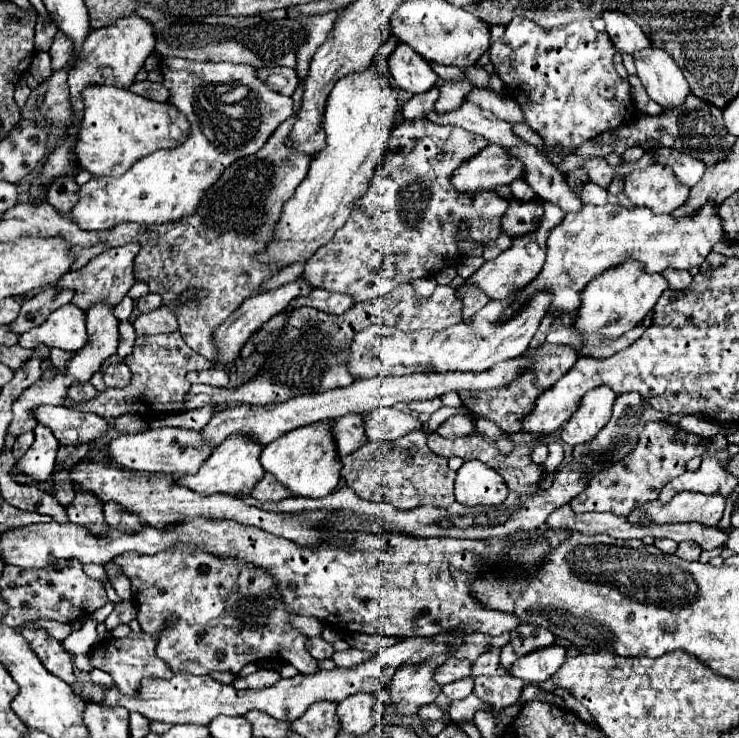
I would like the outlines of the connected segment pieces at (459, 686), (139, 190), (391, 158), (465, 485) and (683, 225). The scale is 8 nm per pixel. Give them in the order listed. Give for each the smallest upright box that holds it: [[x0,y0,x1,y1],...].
[[443,677,473,699],[73,59,293,231],[303,117,509,303],[455,463,507,507],[501,203,723,319]]

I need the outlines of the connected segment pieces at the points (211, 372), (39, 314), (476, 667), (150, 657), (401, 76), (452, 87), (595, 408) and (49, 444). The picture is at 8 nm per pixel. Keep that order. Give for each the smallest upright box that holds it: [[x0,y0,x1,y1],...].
[[187,367,229,387],[9,287,73,333],[473,649,505,677],[89,631,173,695],[389,45,437,93],[435,79,471,113],[561,387,617,447],[15,423,59,481]]

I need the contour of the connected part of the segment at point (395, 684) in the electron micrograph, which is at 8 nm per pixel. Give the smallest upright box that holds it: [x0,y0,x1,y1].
[389,657,447,717]

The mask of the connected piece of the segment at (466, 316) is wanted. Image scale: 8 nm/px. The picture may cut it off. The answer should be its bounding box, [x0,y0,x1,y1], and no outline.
[463,285,487,321]

